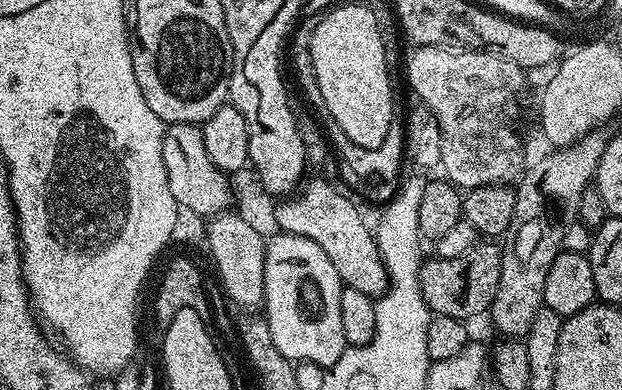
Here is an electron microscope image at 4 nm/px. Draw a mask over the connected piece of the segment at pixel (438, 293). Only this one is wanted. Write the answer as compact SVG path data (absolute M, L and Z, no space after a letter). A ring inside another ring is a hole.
M478 243L461 257L431 256L423 260L420 271L420 291L431 314L439 313L469 322L489 310L500 283L502 251L494 243Z

